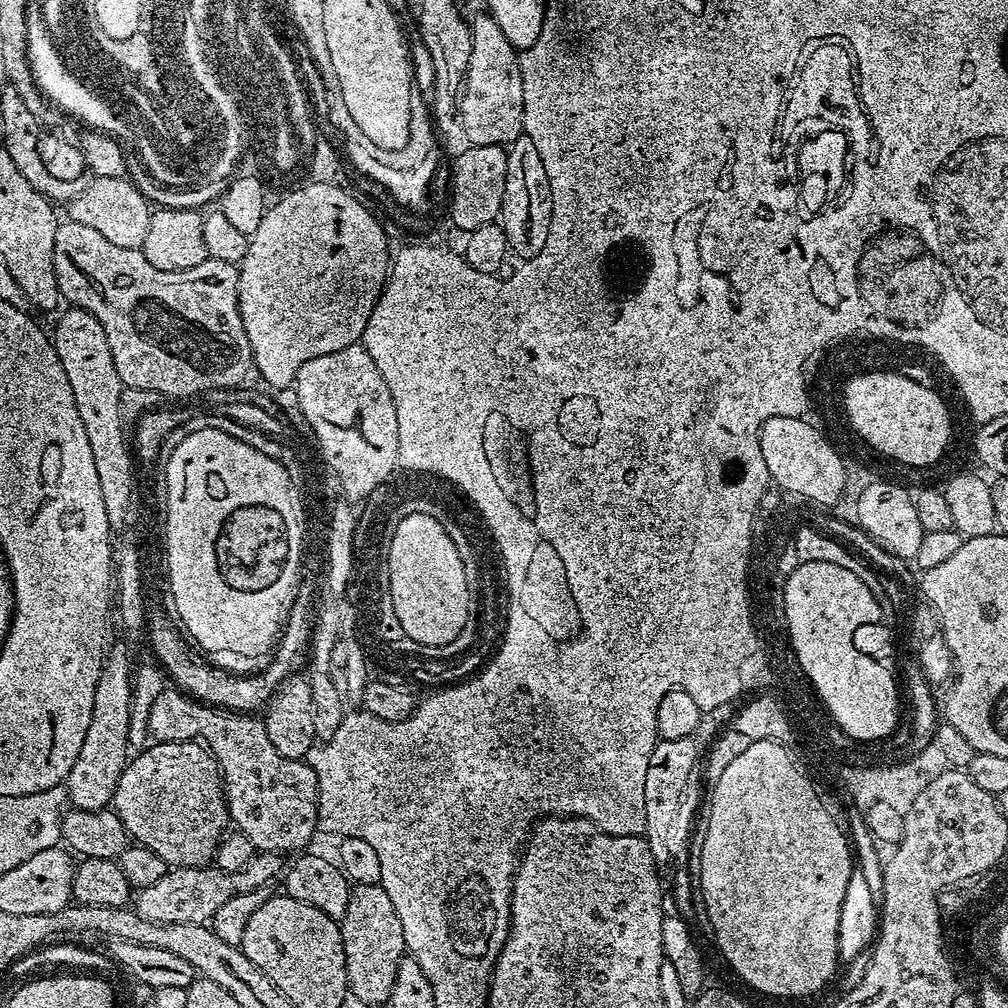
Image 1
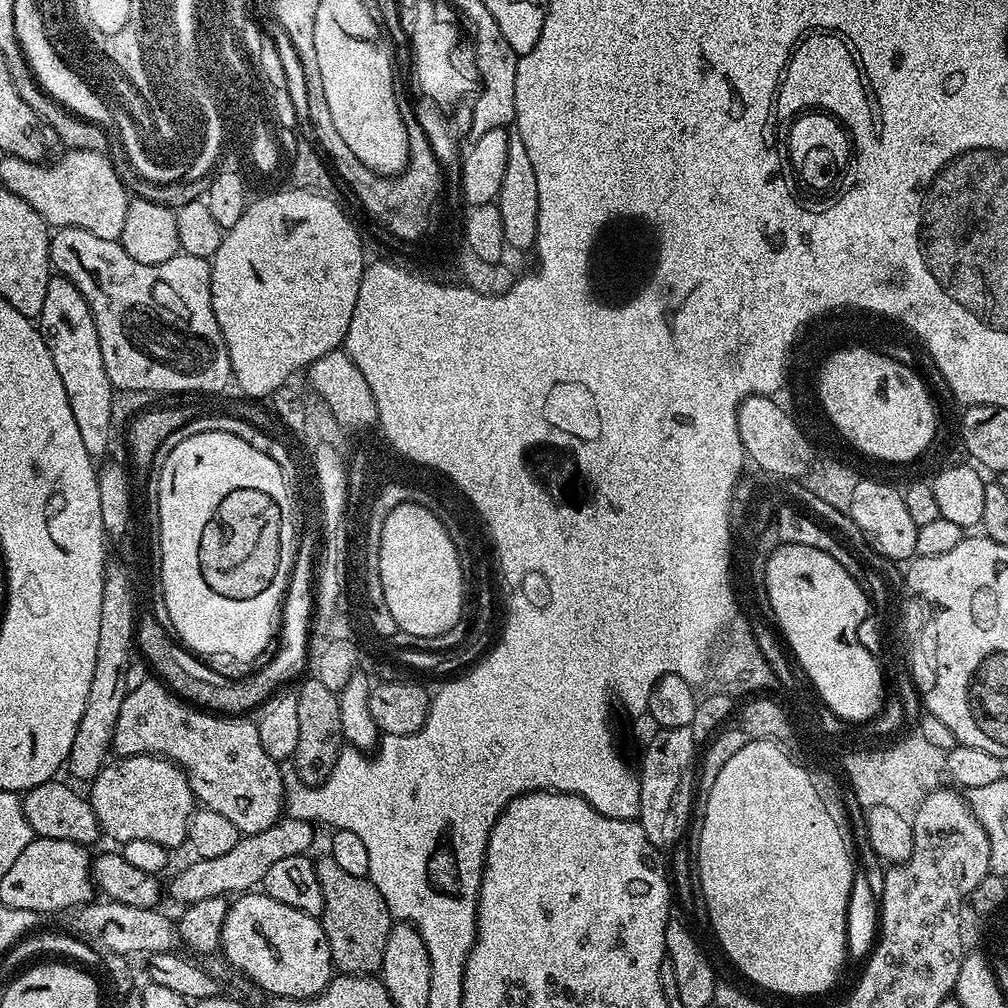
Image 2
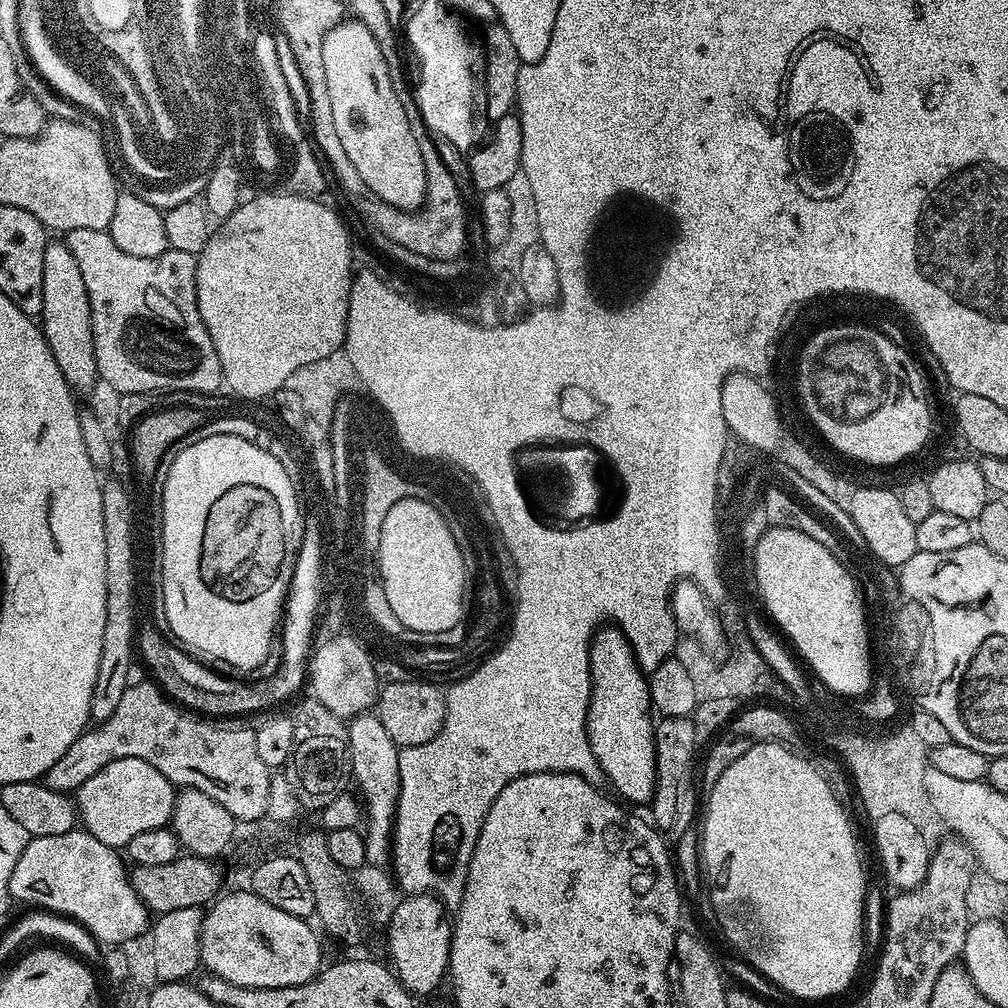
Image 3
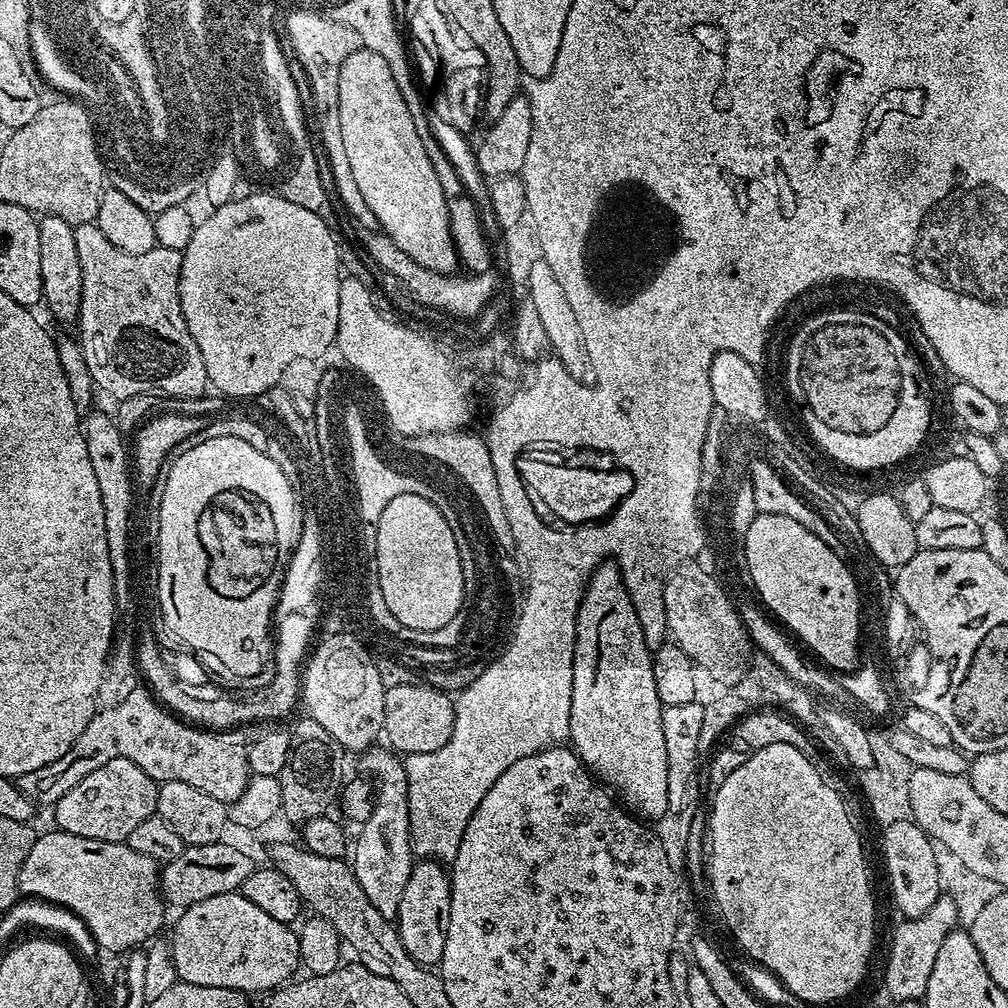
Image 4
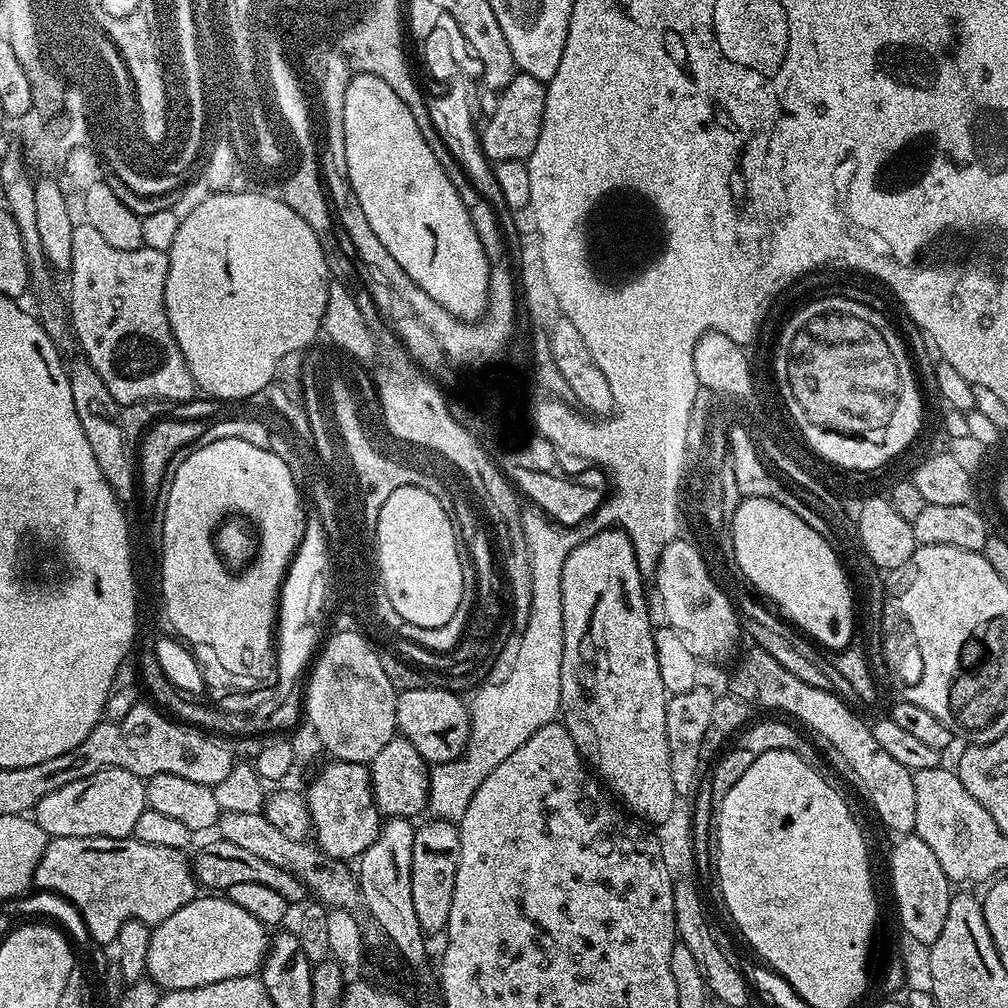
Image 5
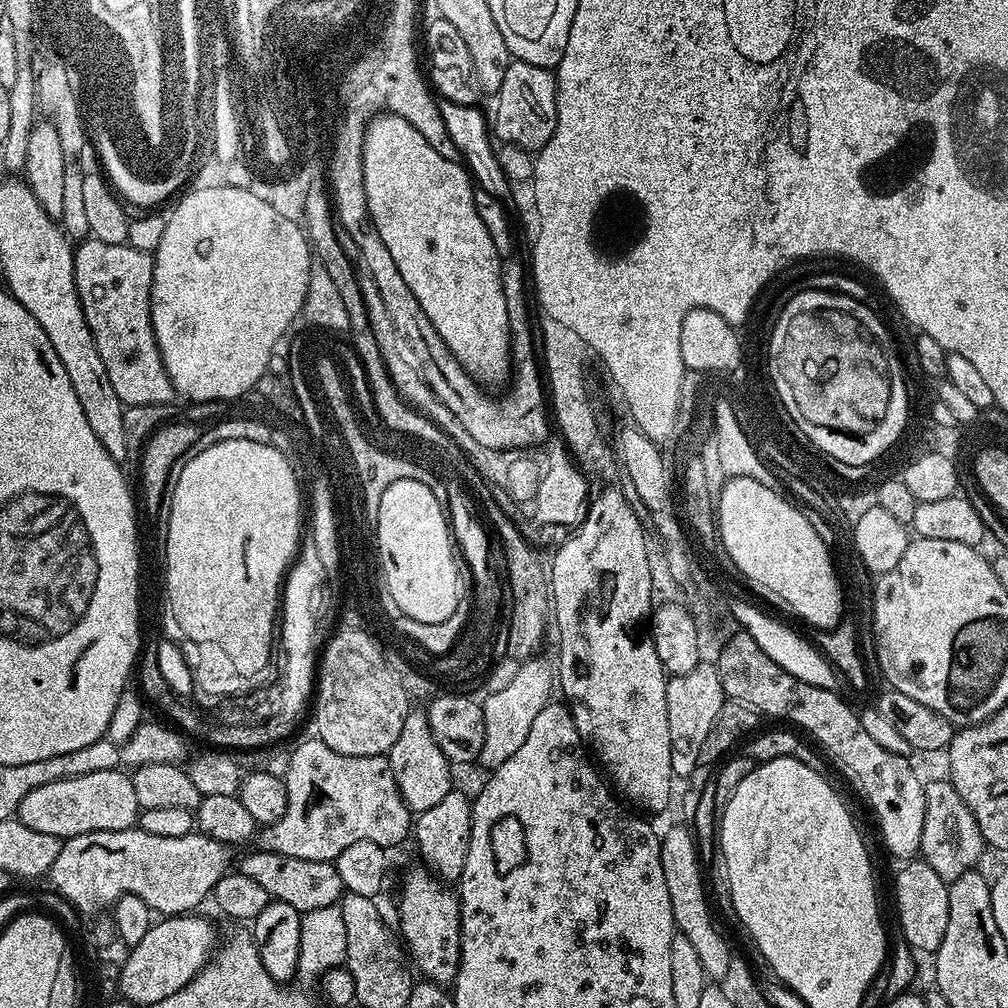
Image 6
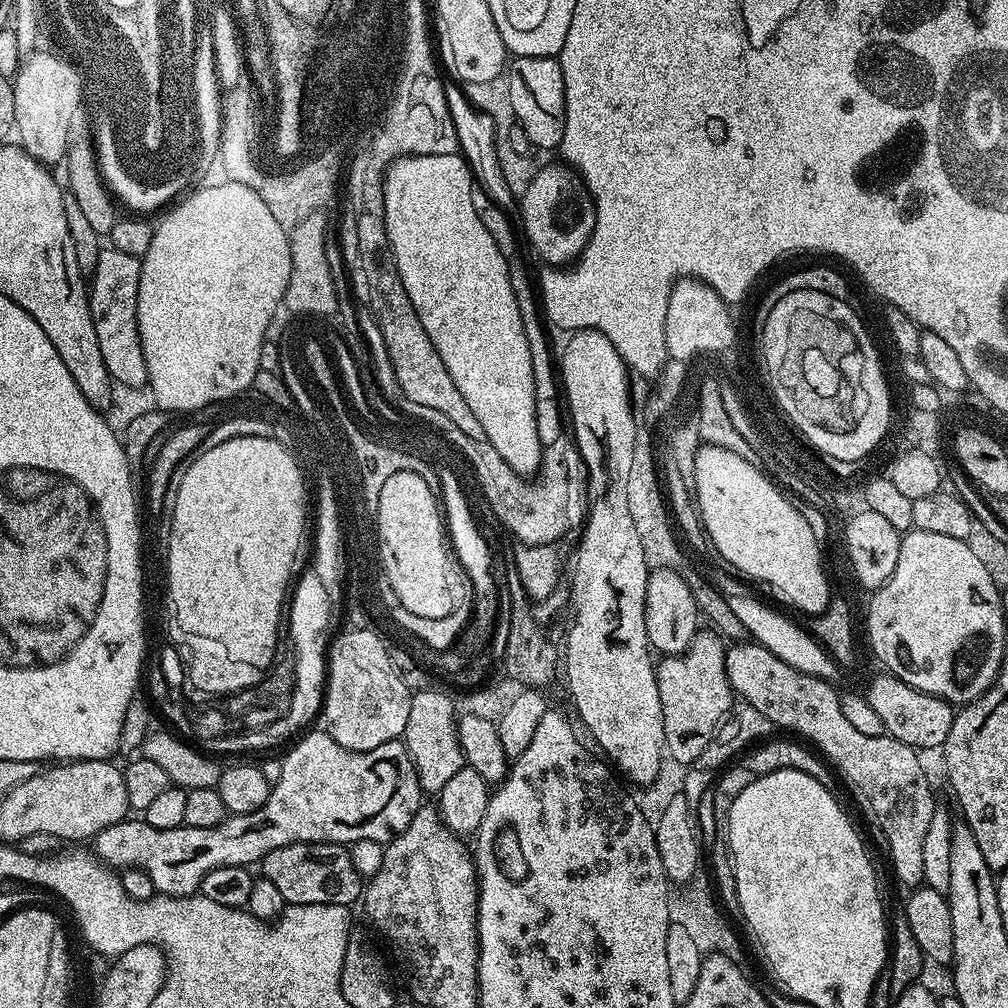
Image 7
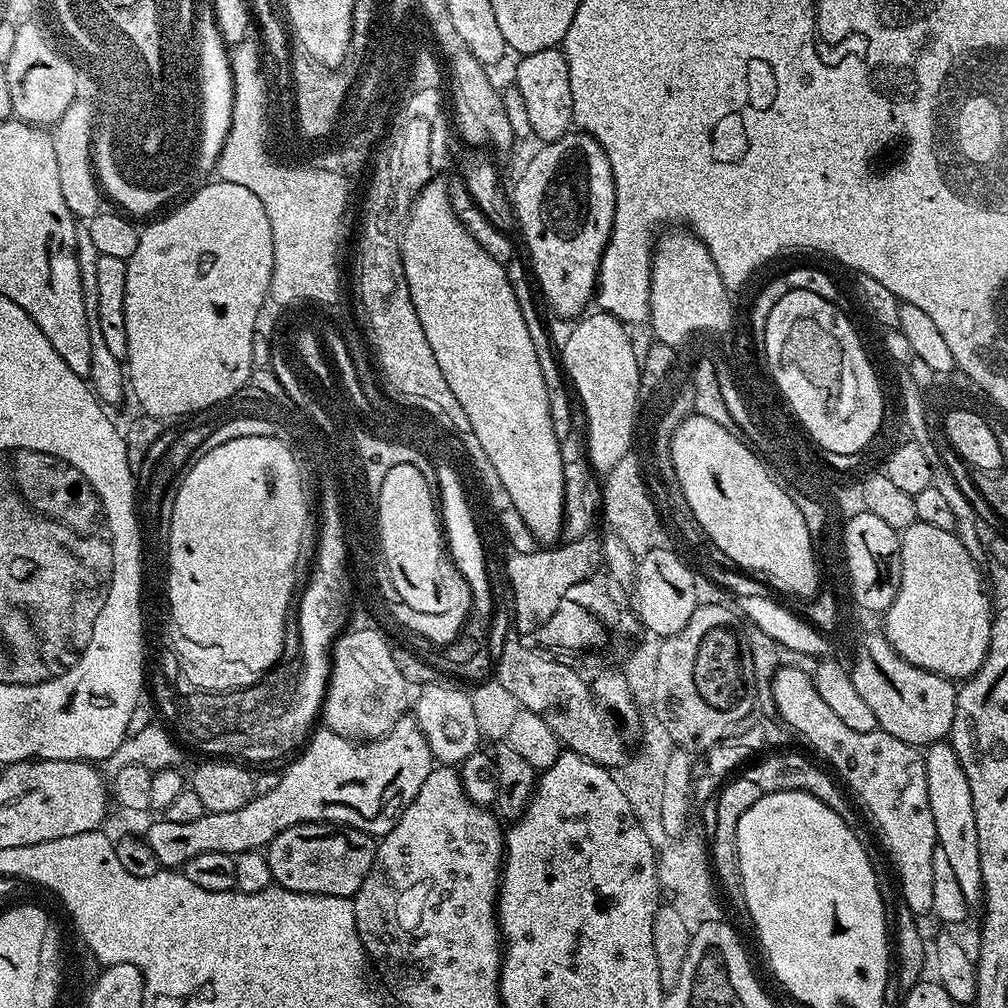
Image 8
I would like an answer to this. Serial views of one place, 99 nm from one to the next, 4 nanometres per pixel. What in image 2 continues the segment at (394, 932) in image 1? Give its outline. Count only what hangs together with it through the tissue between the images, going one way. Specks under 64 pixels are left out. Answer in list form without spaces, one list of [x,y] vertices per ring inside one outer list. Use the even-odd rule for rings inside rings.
[[[330,854],[315,861],[318,884],[322,886],[324,933],[330,942],[332,963],[341,973],[367,976],[379,973],[382,954],[394,923],[386,898],[372,885],[367,876],[346,874]]]

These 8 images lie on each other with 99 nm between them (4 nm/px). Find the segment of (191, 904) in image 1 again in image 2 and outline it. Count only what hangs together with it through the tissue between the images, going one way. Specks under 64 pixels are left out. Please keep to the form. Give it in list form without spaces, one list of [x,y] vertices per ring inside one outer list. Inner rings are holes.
[[[288,816],[277,820],[274,826],[270,826],[270,830],[262,830],[249,836],[241,835],[234,850],[229,850],[226,854],[205,860],[193,859],[193,864],[186,865],[173,878],[169,888],[167,885],[167,895],[169,892],[180,906],[187,906],[194,902],[202,902],[202,898],[228,898],[233,894],[247,894],[257,886],[263,885],[266,870],[270,870],[274,862],[279,862],[281,858],[305,855],[314,840],[314,830],[316,828],[311,821]]]

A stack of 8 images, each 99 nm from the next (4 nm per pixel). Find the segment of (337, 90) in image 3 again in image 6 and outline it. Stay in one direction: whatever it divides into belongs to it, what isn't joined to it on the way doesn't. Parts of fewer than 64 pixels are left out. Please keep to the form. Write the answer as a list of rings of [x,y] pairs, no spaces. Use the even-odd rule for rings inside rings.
[[[376,114],[368,121],[368,127],[364,134],[364,193],[366,194],[372,224],[378,230],[386,250],[390,250],[390,258],[394,258],[394,266],[398,266],[406,286],[410,286],[410,294],[414,294],[414,298],[418,298],[418,306],[422,306],[426,318],[430,318],[434,330],[438,330],[438,334],[442,338],[442,342],[446,342],[450,354],[457,359],[457,362],[465,368],[473,379],[479,381],[481,385],[489,386],[488,384],[500,384],[504,379],[507,381],[510,376],[510,369],[513,367],[512,330],[510,318],[508,317],[509,293],[506,291],[506,280],[502,272],[500,276],[502,259],[498,254],[498,250],[495,249],[490,231],[486,230],[486,226],[475,208],[473,177],[467,167],[464,169],[458,163],[460,162],[455,159],[444,158],[442,154],[438,154],[434,147],[430,146],[426,139],[422,138],[418,130],[410,122],[404,120],[403,117],[391,114]]]

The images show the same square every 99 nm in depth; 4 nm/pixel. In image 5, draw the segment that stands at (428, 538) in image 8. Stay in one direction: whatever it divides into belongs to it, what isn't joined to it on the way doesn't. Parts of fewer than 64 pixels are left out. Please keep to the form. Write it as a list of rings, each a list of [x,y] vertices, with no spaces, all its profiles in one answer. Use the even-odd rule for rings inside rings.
[[[406,485],[394,490],[386,498],[378,514],[376,565],[390,603],[403,623],[420,627],[438,627],[453,617],[459,602],[466,595],[464,568],[460,565],[460,552],[456,549],[458,532],[453,517],[445,504],[418,486]]]

